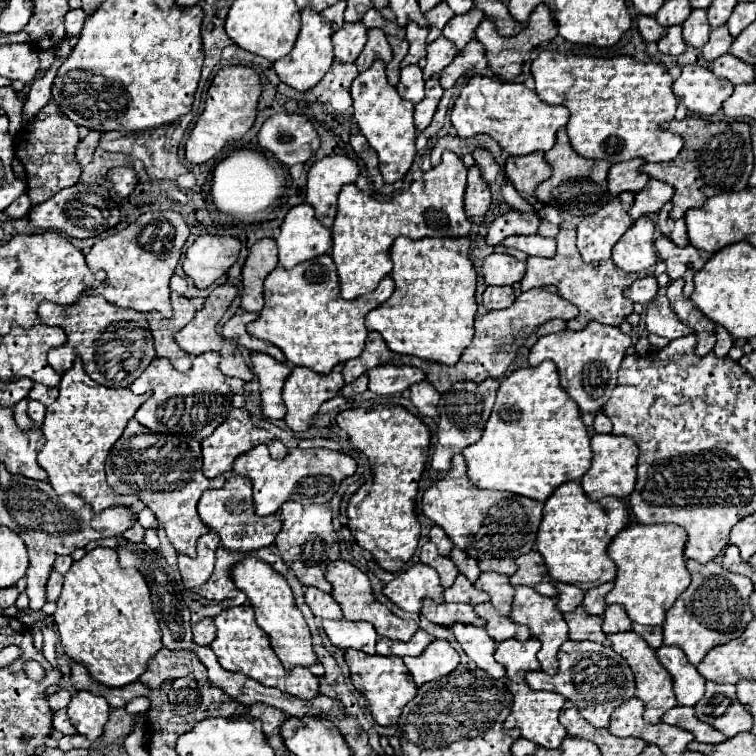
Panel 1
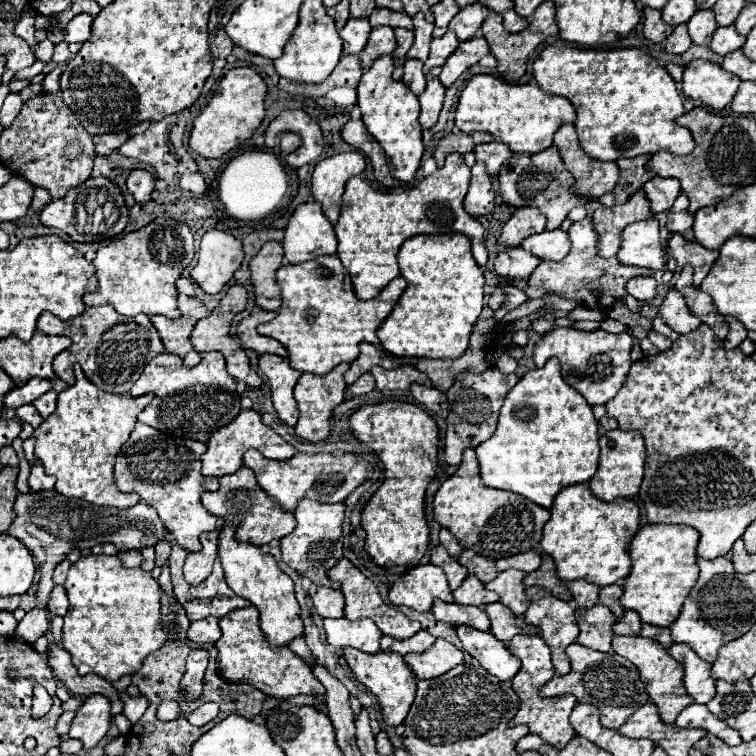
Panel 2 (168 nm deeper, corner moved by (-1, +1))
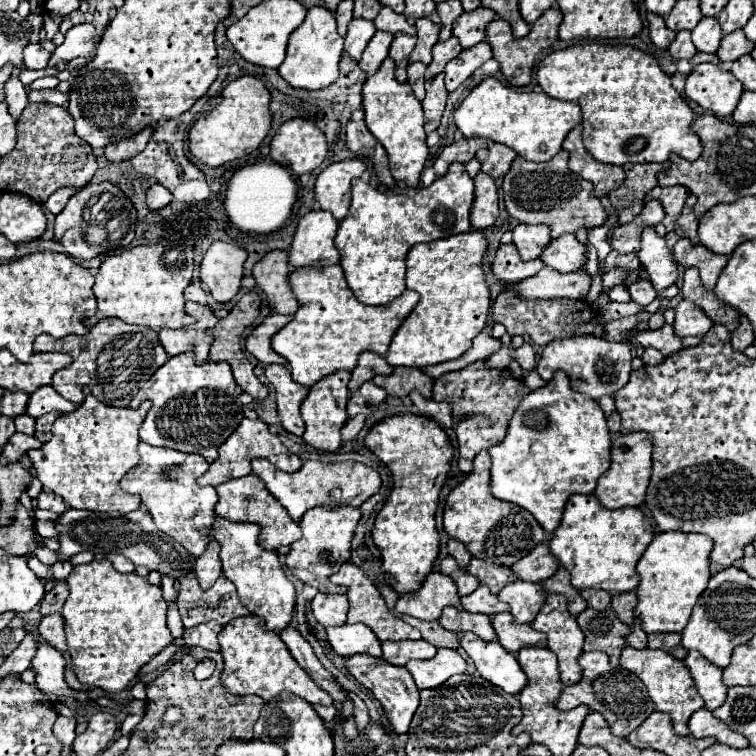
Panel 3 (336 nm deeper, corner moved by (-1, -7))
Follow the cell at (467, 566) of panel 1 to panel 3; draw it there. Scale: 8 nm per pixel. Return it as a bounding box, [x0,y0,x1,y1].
[466,559,516,593]

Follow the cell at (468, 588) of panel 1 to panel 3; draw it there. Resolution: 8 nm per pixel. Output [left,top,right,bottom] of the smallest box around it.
[460,585,508,615]

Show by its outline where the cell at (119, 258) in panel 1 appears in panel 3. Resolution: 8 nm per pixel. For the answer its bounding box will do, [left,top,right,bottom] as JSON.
[88,239,196,331]

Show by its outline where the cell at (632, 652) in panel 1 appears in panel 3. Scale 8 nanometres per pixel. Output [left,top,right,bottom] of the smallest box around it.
[620,647,704,735]

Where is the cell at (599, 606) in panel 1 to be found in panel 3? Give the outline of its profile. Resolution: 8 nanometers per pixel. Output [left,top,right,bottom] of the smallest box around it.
[610,591,638,625]

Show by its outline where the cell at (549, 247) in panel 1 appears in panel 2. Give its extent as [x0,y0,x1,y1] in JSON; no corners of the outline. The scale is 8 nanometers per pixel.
[522,229,570,261]

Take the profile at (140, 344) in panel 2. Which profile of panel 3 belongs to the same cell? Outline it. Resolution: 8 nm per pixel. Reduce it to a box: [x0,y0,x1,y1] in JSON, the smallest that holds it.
[34,317,168,407]

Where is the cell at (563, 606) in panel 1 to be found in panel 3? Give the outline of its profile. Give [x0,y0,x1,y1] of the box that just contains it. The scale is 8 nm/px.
[582,591,612,611]

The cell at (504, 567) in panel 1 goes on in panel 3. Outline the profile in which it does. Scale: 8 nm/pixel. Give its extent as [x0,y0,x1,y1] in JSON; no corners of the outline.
[512,543,558,583]

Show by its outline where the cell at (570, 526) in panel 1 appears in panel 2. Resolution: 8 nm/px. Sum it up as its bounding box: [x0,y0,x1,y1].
[540,483,640,587]

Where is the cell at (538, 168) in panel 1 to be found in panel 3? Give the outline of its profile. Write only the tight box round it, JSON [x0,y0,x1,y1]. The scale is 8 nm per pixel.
[502,151,606,239]

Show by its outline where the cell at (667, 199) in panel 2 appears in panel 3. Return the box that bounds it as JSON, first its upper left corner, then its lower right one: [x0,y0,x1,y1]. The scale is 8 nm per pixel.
[648,185,688,217]

